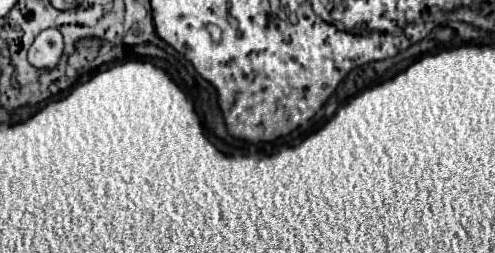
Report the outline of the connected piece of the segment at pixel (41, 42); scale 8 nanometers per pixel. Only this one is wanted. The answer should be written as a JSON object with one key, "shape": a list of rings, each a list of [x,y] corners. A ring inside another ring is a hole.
{"shape":[[[48,28],[36,36],[28,52],[28,62],[38,70],[52,70],[56,68],[62,52],[64,52],[64,42],[60,30]]]}

